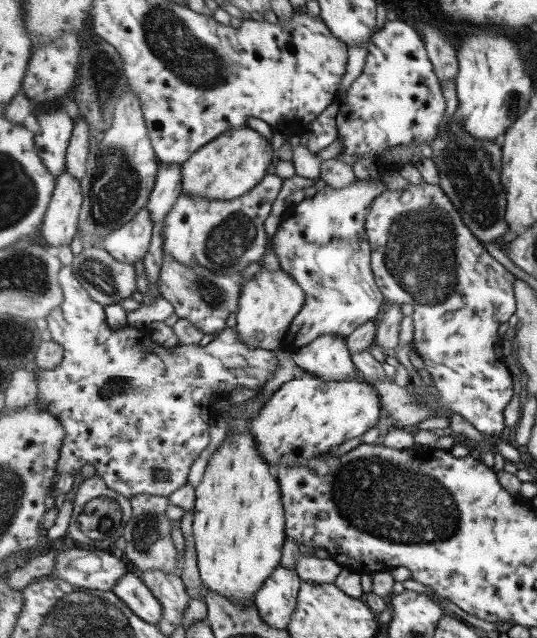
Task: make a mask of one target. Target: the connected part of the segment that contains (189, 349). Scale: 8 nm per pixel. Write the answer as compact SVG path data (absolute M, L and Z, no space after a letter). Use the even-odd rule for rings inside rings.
M70 266L62 268L59 275L59 282L63 287L65 295L64 301L62 301L62 305L58 305L58 307L44 319L48 323L48 330L52 333L52 339L63 345L65 356L63 362L55 370L41 371L36 369L35 371L35 378L38 379L38 386L40 386L37 401L45 405L45 408L62 422L66 430L59 461L59 473L69 473L78 481L80 473L82 473L82 467L84 467L86 463L89 463L96 469L96 472L104 478L104 481L106 481L110 489L118 491L119 494L125 495L127 498L132 499L134 496L140 494L169 497L169 495L172 495L172 493L189 483L191 467L194 465L196 457L200 459L200 455L204 453L205 449L208 449L208 445L210 445L210 441L212 441L212 437L210 437L210 421L221 417L220 413L218 413L218 409L216 409L216 403L220 400L227 400L228 395L230 395L234 389L238 389L240 385L246 389L260 389L263 385L267 385L273 378L273 375L276 375L276 372L278 372L280 365L275 350L254 349L250 347L239 338L239 333L234 327L227 328L223 332L218 333L218 336L216 336L214 340L204 346L190 344L175 345L171 348L164 347L164 345L160 345L160 343L154 343L150 331L140 331L140 328L135 327L128 329L127 326L122 327L122 331L110 329L110 327L106 325L106 309L104 309L104 305L95 301L95 298L92 296L93 291L90 287L84 285L84 283L78 281L78 279L74 277L74 273L72 273ZM162 470L168 470L171 473L167 481L159 481L159 479L157 479L157 475Z

